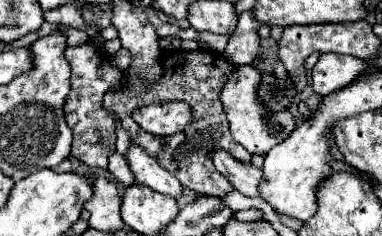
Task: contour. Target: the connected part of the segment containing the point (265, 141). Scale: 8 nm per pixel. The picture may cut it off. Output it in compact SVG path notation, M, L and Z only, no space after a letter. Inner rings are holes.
M242 65L232 73L228 83L224 85L220 99L224 111L230 121L232 137L250 153L250 155L266 155L274 145L284 141L294 129L296 119L290 109L282 109L282 113L268 113L268 107L260 105L260 97L256 97L256 85L260 85L260 71L252 65Z

